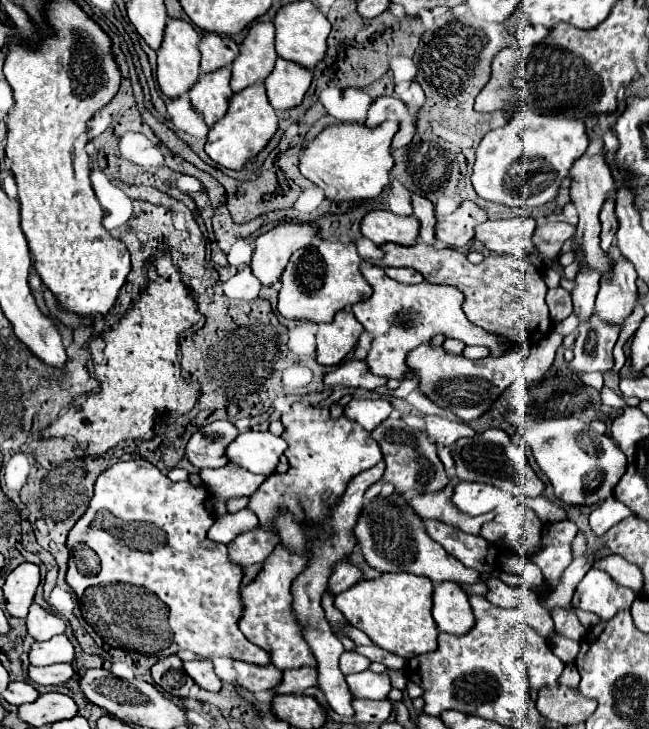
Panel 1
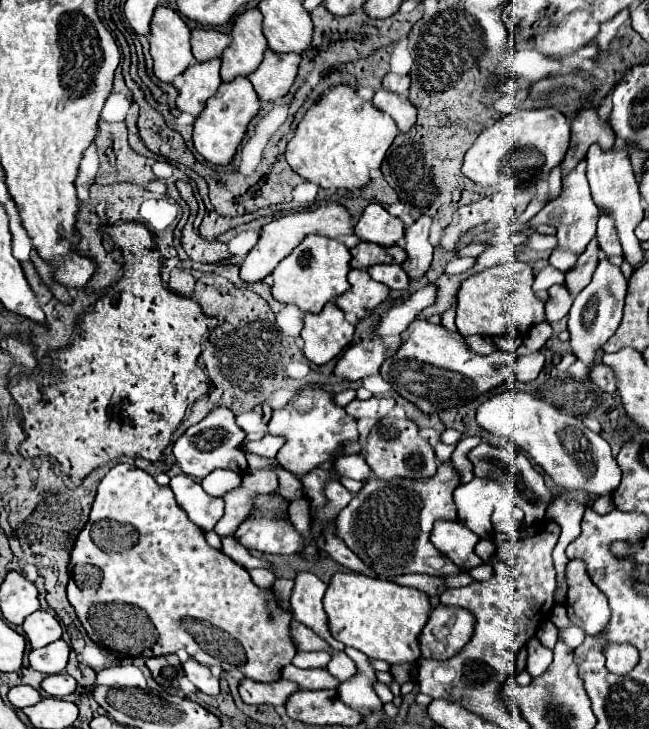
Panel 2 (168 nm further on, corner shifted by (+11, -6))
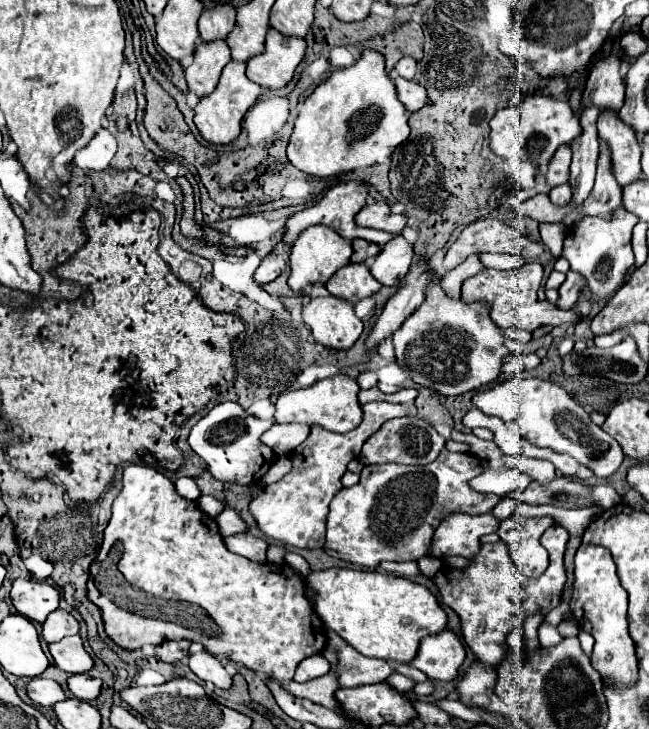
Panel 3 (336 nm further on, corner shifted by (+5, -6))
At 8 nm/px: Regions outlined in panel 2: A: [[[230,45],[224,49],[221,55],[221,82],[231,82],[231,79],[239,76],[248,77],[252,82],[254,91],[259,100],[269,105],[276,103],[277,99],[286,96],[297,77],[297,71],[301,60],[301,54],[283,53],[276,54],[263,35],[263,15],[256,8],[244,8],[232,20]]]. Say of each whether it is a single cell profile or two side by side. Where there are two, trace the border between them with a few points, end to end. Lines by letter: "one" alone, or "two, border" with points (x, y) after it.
A: two, border (269, 46), (263, 52), (259, 64), (248, 77)

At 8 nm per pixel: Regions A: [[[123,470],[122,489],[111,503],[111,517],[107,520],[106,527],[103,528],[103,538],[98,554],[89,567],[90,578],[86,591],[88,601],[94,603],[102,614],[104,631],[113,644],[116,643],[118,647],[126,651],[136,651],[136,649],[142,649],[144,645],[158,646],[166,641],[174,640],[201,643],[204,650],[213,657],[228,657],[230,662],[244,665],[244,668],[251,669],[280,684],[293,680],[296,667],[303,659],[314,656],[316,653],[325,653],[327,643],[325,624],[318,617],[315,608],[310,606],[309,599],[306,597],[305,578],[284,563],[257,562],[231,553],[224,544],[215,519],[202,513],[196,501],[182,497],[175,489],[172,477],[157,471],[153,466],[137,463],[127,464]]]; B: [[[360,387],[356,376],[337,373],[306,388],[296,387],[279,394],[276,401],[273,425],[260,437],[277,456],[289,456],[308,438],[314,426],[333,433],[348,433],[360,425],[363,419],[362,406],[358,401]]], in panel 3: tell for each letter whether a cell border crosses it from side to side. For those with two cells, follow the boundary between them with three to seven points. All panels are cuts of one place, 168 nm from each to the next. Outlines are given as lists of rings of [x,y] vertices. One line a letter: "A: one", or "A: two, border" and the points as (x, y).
A: one
B: two, border (274, 422), (299, 422), (312, 428)

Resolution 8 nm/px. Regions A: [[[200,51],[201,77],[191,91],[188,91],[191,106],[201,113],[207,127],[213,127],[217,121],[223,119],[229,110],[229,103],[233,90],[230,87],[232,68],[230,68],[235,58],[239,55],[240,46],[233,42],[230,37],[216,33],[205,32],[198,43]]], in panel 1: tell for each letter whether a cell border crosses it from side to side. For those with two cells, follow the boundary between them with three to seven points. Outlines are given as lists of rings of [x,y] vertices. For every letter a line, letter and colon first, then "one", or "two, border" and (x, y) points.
A: two, border (229, 67), (225, 66), (202, 74)

